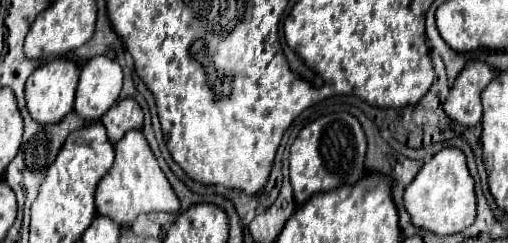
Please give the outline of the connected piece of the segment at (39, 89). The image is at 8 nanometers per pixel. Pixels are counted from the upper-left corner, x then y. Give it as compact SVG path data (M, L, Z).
M55 59L35 69L35 73L29 77L25 85L25 99L27 99L27 109L31 117L41 123L61 121L67 113L73 111L77 81L79 81L79 67L71 59Z

